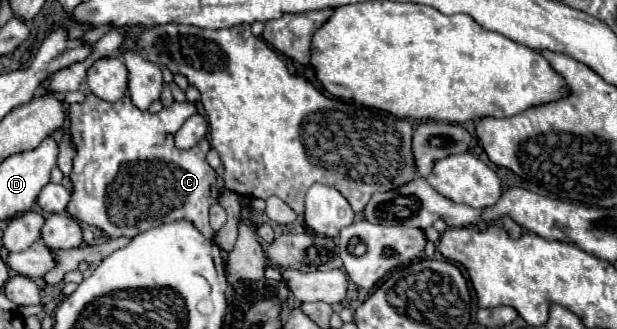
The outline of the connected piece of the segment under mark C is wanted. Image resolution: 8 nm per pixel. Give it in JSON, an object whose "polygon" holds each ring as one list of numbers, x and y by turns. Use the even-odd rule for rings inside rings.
{"polygon":[[89,94,83,104,71,104,69,134,75,146,71,182,75,186,75,192,71,196,67,212,89,226,101,228,111,238,133,238,159,224,169,224,177,220,187,220,205,238,213,238,215,232,209,226,209,208,217,202,219,188,215,180,215,170,205,160,209,148,179,150,173,144,175,132,193,114,197,114,197,108,191,102,173,102,171,108,163,108,157,114,143,112,131,102,129,96,123,96,121,100,111,104,97,98,95,94]]}

